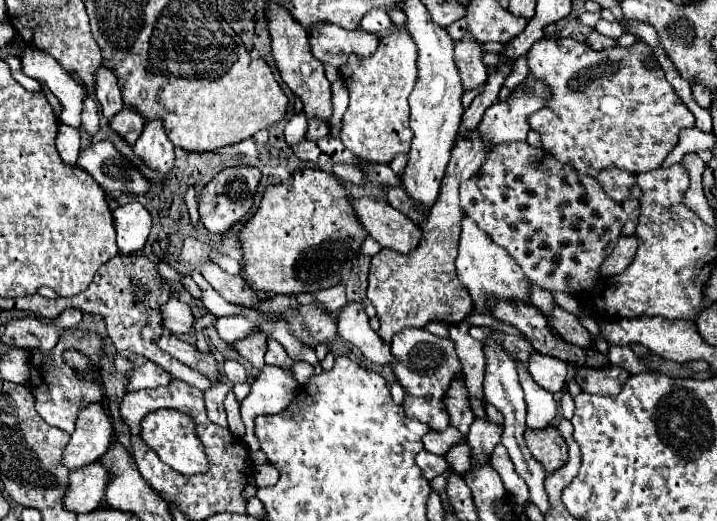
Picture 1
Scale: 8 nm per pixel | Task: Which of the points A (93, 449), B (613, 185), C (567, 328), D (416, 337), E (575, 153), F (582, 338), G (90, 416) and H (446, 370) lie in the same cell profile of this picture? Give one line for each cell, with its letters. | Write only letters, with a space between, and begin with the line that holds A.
A G
B
C F
D H
E

